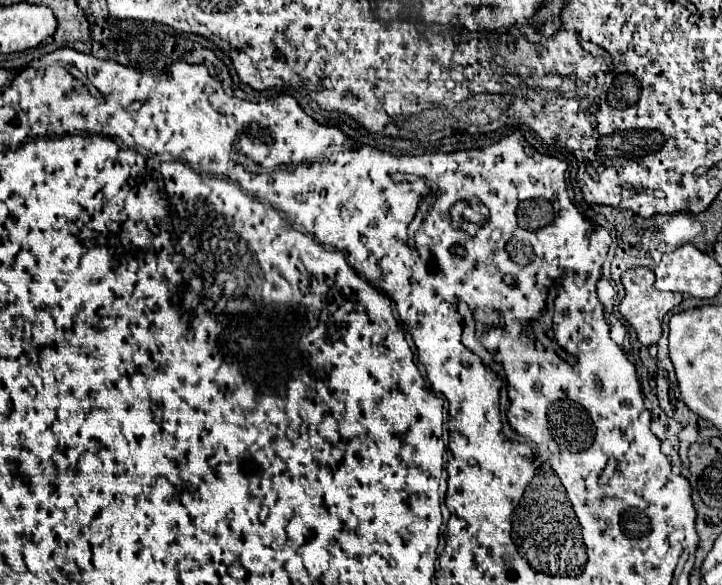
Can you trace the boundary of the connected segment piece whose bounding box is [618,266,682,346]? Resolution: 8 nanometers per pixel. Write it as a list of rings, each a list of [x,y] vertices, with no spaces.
[[[630,268],[622,274],[622,284],[624,284],[624,292],[626,296],[622,298],[618,310],[620,314],[632,324],[632,328],[638,334],[638,342],[644,346],[652,346],[660,340],[662,336],[662,318],[666,316],[668,310],[672,310],[674,306],[678,306],[682,302],[682,294],[680,292],[660,292],[654,288],[654,272],[650,268]]]

